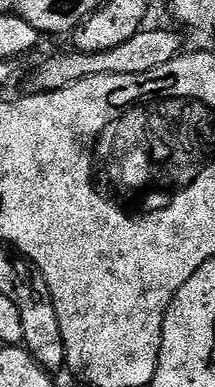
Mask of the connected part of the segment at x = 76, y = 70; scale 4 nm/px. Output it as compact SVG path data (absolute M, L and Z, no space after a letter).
M165 27L142 29L135 37L123 41L123 45L115 45L115 49L107 49L103 53L82 53L69 49L66 55L57 55L49 59L29 79L28 90L33 93L42 91L58 91L67 89L67 85L75 85L75 81L83 81L96 75L138 75L151 73L151 69L159 69L167 65L176 55L182 54L181 35L177 31L168 31Z

